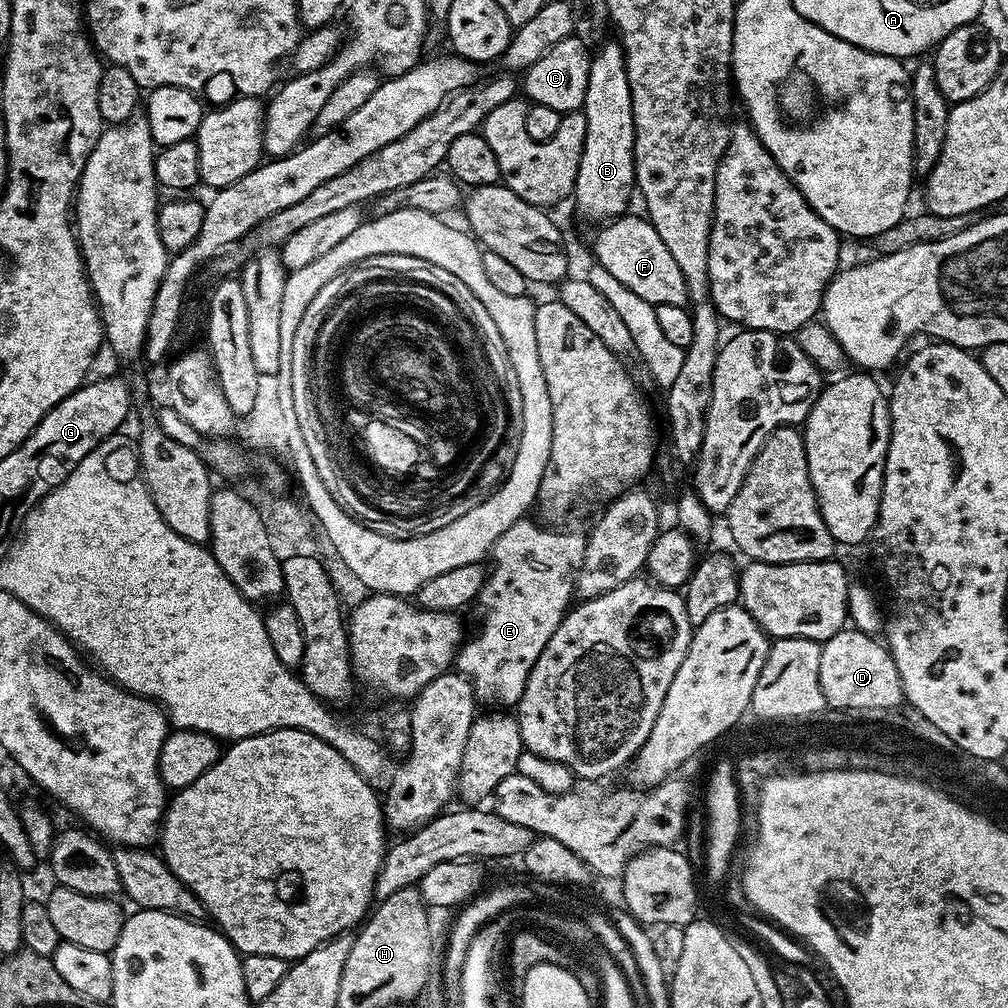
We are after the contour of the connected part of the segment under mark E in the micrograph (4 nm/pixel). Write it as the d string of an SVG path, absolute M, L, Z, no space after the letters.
M525 518L514 522L514 526L510 526L510 530L506 530L506 534L502 534L502 538L498 538L498 542L494 542L490 553L490 561L492 560L492 568L487 573L484 588L480 591L478 604L484 607L484 621L480 624L476 636L469 635L464 643L460 645L456 659L455 667L466 677L472 684L472 692L475 694L477 701L481 705L487 706L492 710L508 710L511 709L522 698L522 690L526 690L526 678L530 678L530 670L534 670L534 662L538 662L538 654L542 654L542 650L546 650L546 642L550 642L550 638L554 638L554 630L558 630L558 626L568 615L574 604L576 596L576 579L580 573L582 566L582 558L584 557L584 541L583 535L579 536L576 532L555 532L552 526L545 526L543 523L535 524L532 518Z

